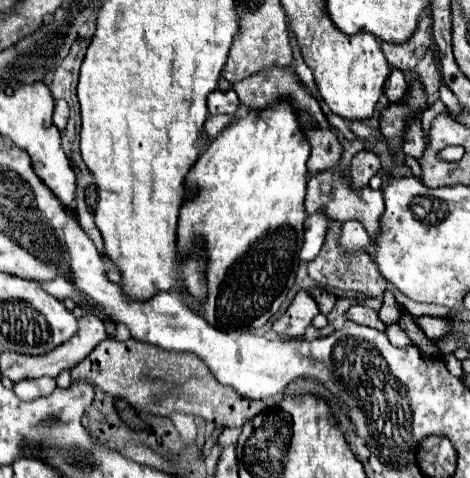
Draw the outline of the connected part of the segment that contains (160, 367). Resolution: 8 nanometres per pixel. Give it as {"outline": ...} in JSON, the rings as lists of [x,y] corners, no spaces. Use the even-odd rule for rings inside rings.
{"outline":[[[115,338],[103,340],[71,370],[71,378],[75,382],[87,380],[89,384],[99,386],[105,394],[127,400],[137,410],[157,416],[171,416],[177,412],[191,414],[205,422],[213,422],[215,426],[243,426],[267,408],[261,400],[243,398],[233,388],[221,386],[199,356],[187,352],[163,352],[163,348],[131,338],[125,342]]]}

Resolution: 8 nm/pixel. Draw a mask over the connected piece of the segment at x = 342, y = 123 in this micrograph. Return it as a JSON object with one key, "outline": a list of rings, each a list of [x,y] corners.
{"outline":[[[321,98],[320,102],[321,109],[323,113],[327,116],[329,123],[332,127],[339,130],[346,137],[348,141],[352,141],[355,137],[354,133],[350,130],[349,122],[343,118],[333,114],[327,103]]]}

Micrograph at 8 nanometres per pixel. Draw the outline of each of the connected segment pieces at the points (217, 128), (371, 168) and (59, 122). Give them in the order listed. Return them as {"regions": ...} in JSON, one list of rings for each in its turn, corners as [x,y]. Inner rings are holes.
{"regions":[[[[223,114],[223,116],[209,116],[207,122],[205,122],[205,134],[209,136],[209,140],[217,138],[217,134],[219,134],[221,130],[225,130],[231,120],[235,120],[235,116],[229,116],[229,114]]],[[[361,150],[359,154],[351,160],[351,166],[349,166],[349,176],[351,176],[351,188],[355,190],[361,190],[367,186],[369,178],[381,168],[379,164],[379,158],[375,152],[371,150]]],[[[57,100],[57,102],[55,102],[53,122],[55,122],[55,126],[57,126],[59,130],[63,130],[65,124],[67,124],[67,120],[69,120],[69,106],[67,106],[65,100]]]]}

